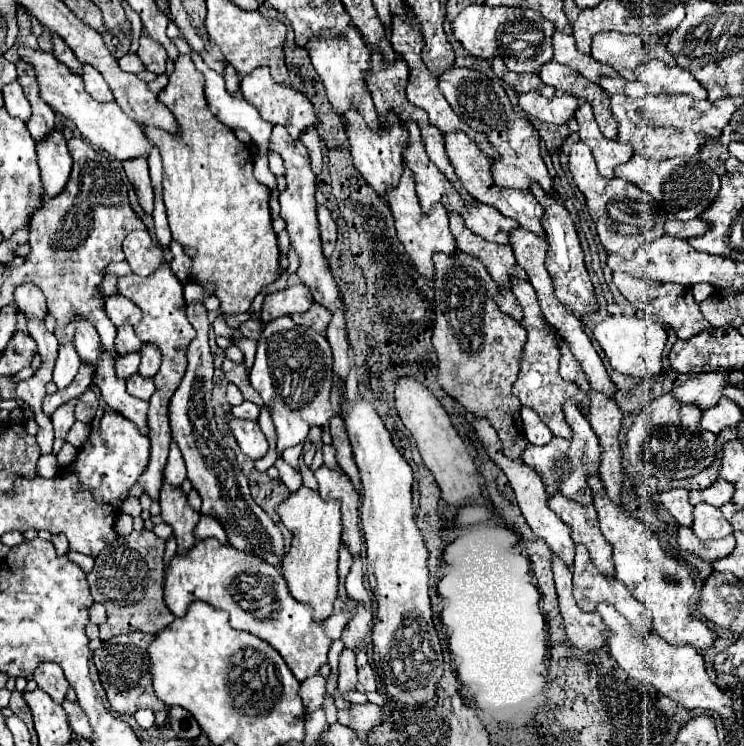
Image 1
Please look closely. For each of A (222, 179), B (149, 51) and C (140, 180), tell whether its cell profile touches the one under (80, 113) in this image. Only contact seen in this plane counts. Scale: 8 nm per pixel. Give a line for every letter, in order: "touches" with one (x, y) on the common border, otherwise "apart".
A: touches (149, 138)
B: apart
C: touches (135, 158)

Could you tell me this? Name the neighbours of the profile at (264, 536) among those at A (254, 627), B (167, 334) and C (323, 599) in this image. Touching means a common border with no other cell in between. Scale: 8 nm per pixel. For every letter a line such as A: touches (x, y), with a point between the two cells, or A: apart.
A: touches (253, 554)
B: touches (192, 339)
C: touches (282, 559)

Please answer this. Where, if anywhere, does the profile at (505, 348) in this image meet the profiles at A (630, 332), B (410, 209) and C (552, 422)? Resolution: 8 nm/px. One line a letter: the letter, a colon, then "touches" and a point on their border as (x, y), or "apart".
A: apart
B: touches (433, 262)
C: touches (519, 364)

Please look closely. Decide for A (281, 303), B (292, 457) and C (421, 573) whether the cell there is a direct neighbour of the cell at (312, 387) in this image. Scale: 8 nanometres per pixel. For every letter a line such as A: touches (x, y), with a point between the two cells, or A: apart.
A: touches (279, 316)
B: touches (292, 446)
C: touches (332, 398)

